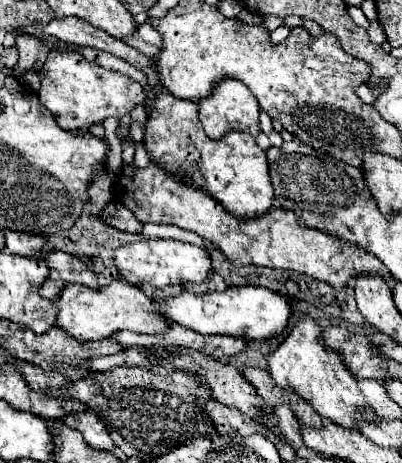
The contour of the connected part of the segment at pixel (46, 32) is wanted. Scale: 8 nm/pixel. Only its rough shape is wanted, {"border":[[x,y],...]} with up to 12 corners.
{"border":[[81,18],[25,26],[25,34],[91,46],[143,70],[159,86],[151,58]]}

